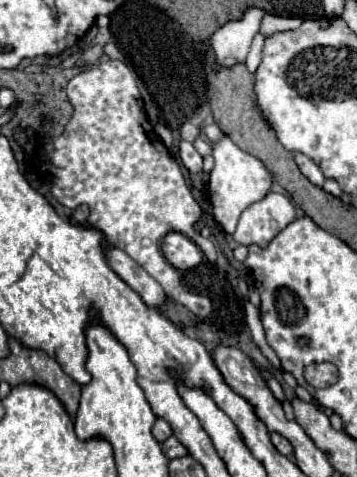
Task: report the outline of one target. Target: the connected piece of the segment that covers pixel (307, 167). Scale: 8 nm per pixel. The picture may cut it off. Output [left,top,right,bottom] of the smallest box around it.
[294,153,324,187]

